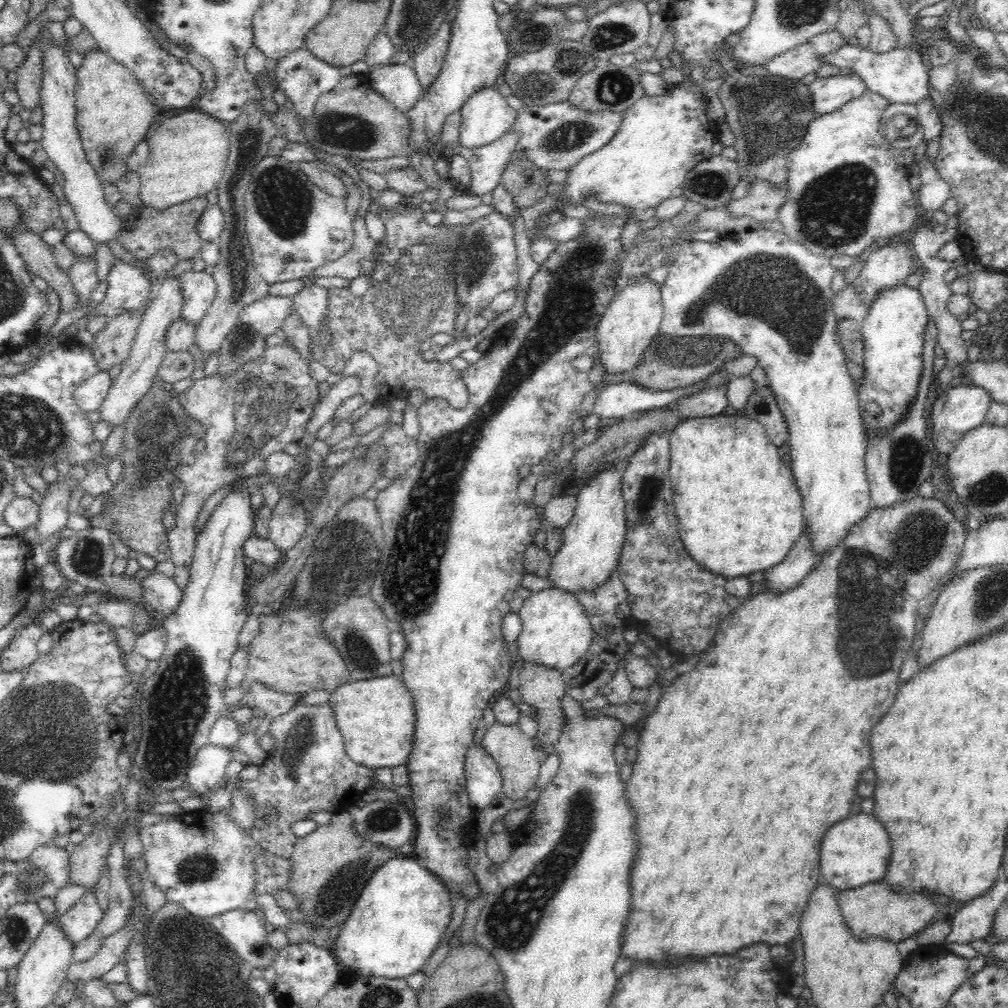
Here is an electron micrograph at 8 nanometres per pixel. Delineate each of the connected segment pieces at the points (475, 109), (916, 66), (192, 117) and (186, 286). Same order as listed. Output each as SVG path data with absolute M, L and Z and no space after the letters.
M490 84L490 86L480 86L470 94L468 100L464 102L460 108L460 145L466 149L474 149L482 147L491 142L502 138L511 126L515 123L517 111L512 109L506 101L506 96L498 89L498 84Z
M844 45L836 49L835 53L825 56L825 61L836 64L842 71L855 72L866 83L867 90L877 92L890 102L900 104L918 104L929 95L929 76L926 65L922 61L919 47L898 48L888 52L872 52L870 49L860 48L858 45Z
M184 112L164 120L146 137L149 156L138 170L140 199L145 206L164 209L212 192L224 173L230 140L230 123L202 112Z
M206 270L203 271L183 271L176 276L181 281L181 292L183 306L181 318L190 324L197 326L198 322L204 318L204 314L212 300L215 300L217 285L213 276Z

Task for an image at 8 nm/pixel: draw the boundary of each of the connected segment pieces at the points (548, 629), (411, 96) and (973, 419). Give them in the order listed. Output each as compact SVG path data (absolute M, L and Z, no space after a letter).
M555 585L531 591L519 610L522 632L518 636L518 652L524 662L532 662L564 673L584 654L593 642L593 629L576 592L561 590Z
M386 63L370 68L370 86L397 110L409 111L423 95L415 70L402 63Z
M974 384L949 386L948 390L946 390L942 408L940 408L940 396L936 398L934 408L932 408L934 426L930 431L930 442L934 446L933 452L940 455L948 454L968 431L981 426L986 420L988 407L992 401L993 398L988 394L988 391L980 386Z

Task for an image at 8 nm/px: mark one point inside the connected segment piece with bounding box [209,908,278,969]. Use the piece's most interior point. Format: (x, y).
(245, 933)

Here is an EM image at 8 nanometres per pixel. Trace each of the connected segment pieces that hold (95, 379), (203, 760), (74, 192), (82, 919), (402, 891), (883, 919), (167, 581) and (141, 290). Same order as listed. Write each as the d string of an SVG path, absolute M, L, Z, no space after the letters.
M98 370L75 390L74 400L84 412L99 408L113 383L108 370Z
M211 742L204 744L190 766L185 786L194 796L208 795L212 786L216 786L220 780L227 779L225 771L232 761L234 761L232 747Z
M46 35L41 43L43 48L43 79L40 91L43 110L41 149L48 154L56 169L62 173L64 193L74 210L78 230L88 235L95 245L117 244L118 235L124 232L125 227L121 216L116 214L115 207L106 201L104 184L86 159L86 151L76 126L76 68L70 63L64 49L54 44L49 35Z
M96 885L86 888L79 900L59 918L59 926L74 944L87 939L97 929L103 913L96 900Z
M417 858L387 860L364 884L360 898L343 922L333 954L357 976L406 978L422 970L442 940L453 911L454 898L446 885Z
M882 878L862 884L856 888L846 888L838 892L838 904L845 923L858 938L881 936L890 942L898 943L904 938L915 936L932 924L938 914L938 903L923 893L900 893Z
M150 569L150 574L140 581L142 599L160 619L164 619L174 612L174 608L182 600L182 589L173 577Z
M116 261L107 281L106 298L96 304L93 314L115 317L124 311L135 313L146 310L152 300L152 283L144 270L126 262Z

